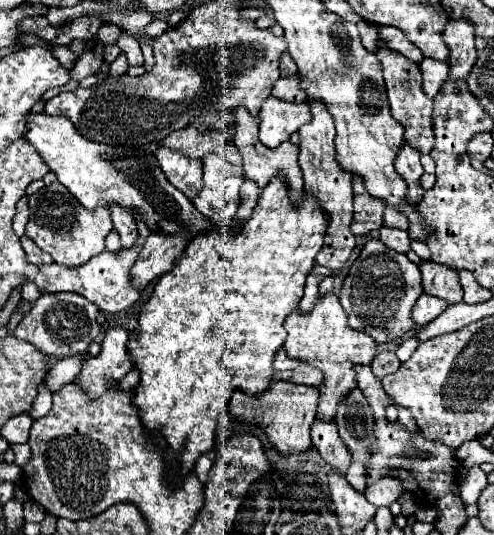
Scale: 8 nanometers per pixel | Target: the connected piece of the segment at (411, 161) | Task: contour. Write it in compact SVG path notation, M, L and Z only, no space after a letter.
M407 142L397 150L395 158L395 170L401 174L401 178L407 182L407 200L411 204L417 204L419 198L423 196L423 188L419 184L419 178L423 174L423 166L419 162L419 152L411 148Z

